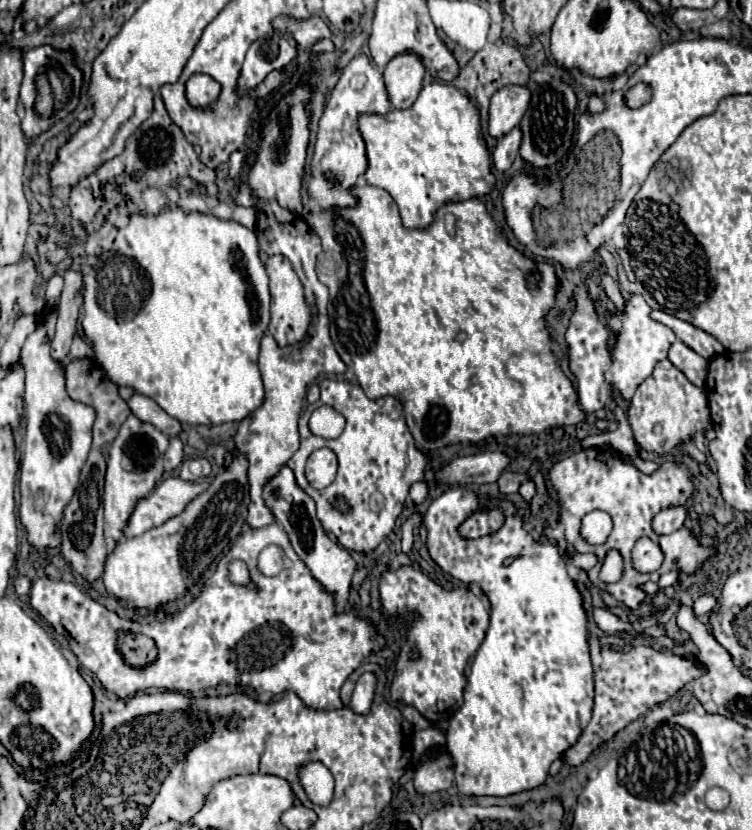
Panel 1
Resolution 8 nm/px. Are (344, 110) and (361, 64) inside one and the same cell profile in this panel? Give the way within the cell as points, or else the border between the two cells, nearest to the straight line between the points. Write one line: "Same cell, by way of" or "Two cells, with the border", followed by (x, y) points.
Same cell, by way of (343, 108), (360, 100), (372, 77)

